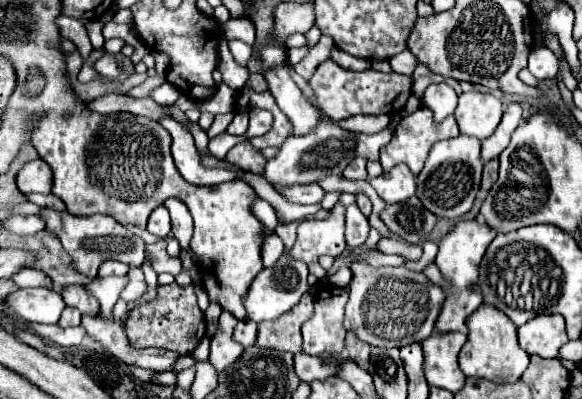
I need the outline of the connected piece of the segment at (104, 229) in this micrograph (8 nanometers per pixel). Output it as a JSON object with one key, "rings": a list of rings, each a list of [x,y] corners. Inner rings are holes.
{"rings":[[[40,209],[40,217],[46,223],[46,231],[56,235],[64,247],[64,251],[72,257],[72,269],[82,273],[84,277],[94,279],[98,267],[106,259],[118,259],[130,267],[140,267],[144,263],[144,241],[134,237],[126,231],[120,223],[116,223],[108,215],[94,215],[94,217],[74,217],[68,211],[54,211],[54,209]]]}

